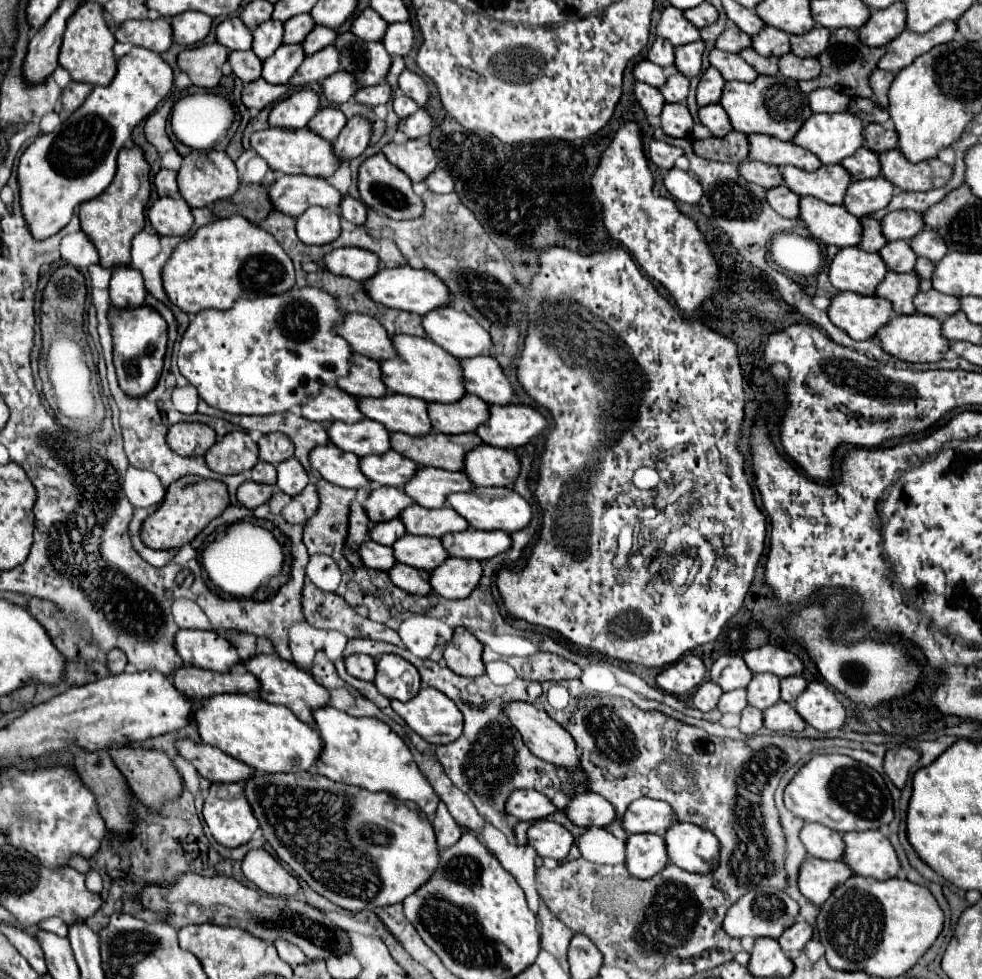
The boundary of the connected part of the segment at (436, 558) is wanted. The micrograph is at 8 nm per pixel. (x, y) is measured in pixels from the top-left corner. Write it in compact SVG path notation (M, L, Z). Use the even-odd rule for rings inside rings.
M406 534L406 538L396 540L392 548L398 562L428 572L432 572L448 558L448 552L444 550L440 538L420 538L420 536Z

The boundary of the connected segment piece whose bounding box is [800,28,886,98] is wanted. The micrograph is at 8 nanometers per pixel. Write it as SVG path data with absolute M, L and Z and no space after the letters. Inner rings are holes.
M850 28L834 30L828 50L824 50L824 54L820 54L820 58L818 58L822 64L822 74L816 80L800 82L800 90L812 92L814 88L826 88L830 84L830 88L836 88L842 94L848 94L850 98L858 98L858 96L872 98L874 92L872 92L868 80L870 80L870 74L876 70L876 66L884 54L886 54L886 46L880 46L880 48L864 46L858 38L856 30L850 30Z

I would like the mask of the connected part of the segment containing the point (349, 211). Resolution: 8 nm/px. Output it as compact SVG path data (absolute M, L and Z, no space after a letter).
M346 196L346 198L342 200L342 204L340 204L340 216L342 216L344 220L356 224L356 226L364 226L366 214L368 214L368 208L366 208L360 200L356 200L356 198L352 198L352 196Z

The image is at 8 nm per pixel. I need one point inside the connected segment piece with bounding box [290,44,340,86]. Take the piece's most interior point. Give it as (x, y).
(322, 64)

